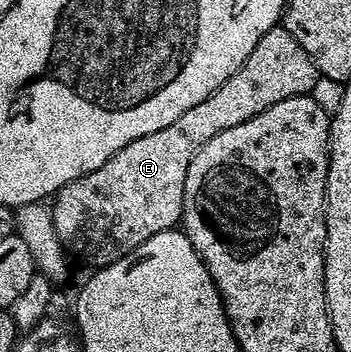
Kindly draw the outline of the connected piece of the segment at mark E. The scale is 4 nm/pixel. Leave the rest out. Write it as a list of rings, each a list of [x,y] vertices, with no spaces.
[[[277,27],[268,31],[258,41],[258,47],[250,51],[246,63],[202,103],[194,103],[190,111],[182,111],[170,127],[126,143],[98,171],[90,171],[56,192],[50,208],[54,231],[58,231],[65,250],[91,267],[103,267],[130,255],[146,239],[177,228],[184,215],[186,175],[194,155],[214,135],[222,135],[222,131],[254,119],[283,100],[311,94],[317,76],[317,62],[288,29]]]

